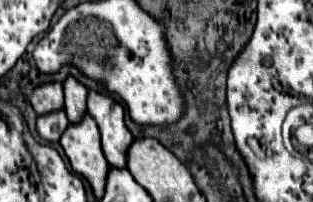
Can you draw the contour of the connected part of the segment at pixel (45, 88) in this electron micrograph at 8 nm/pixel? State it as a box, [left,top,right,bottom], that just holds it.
[29,82,63,114]

